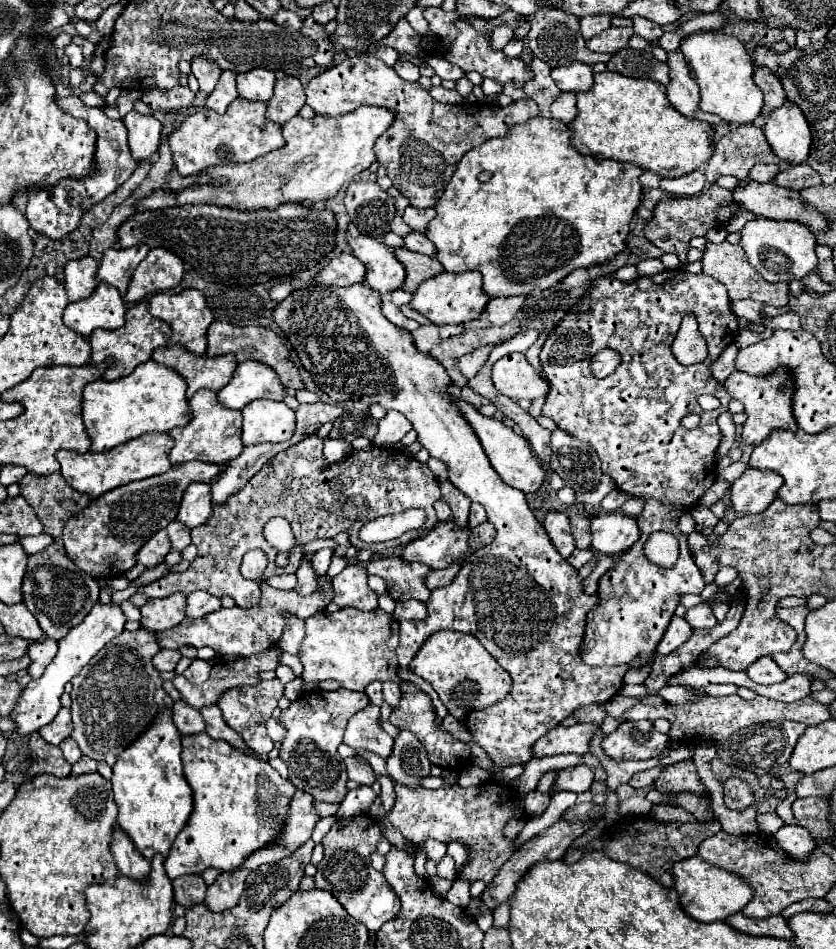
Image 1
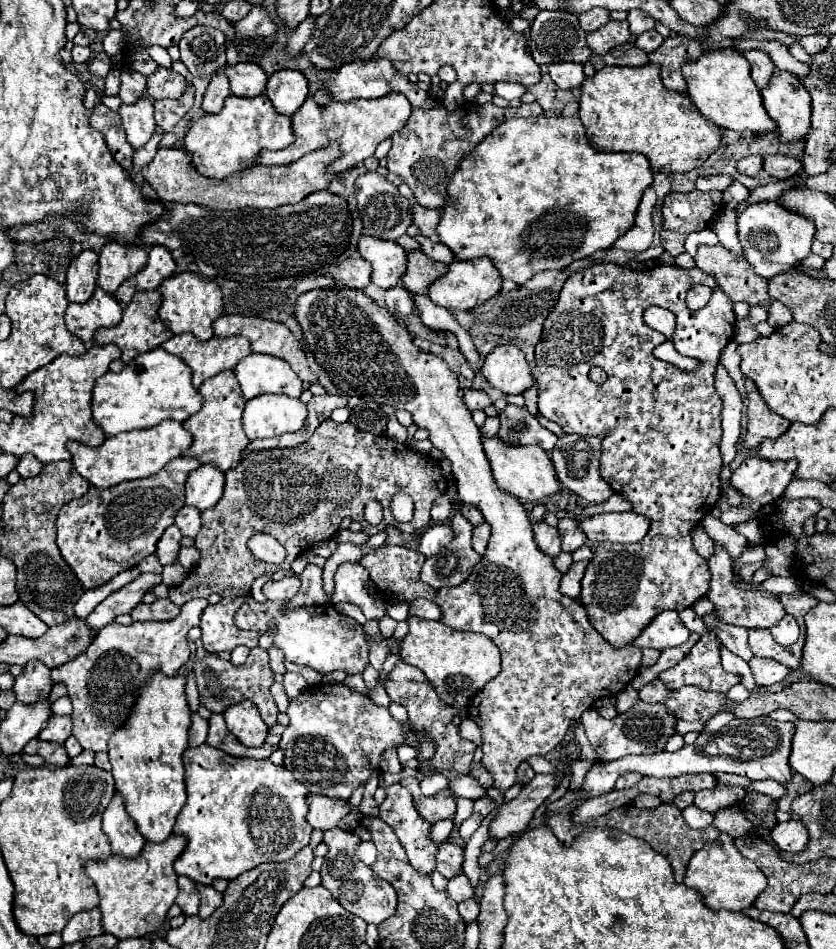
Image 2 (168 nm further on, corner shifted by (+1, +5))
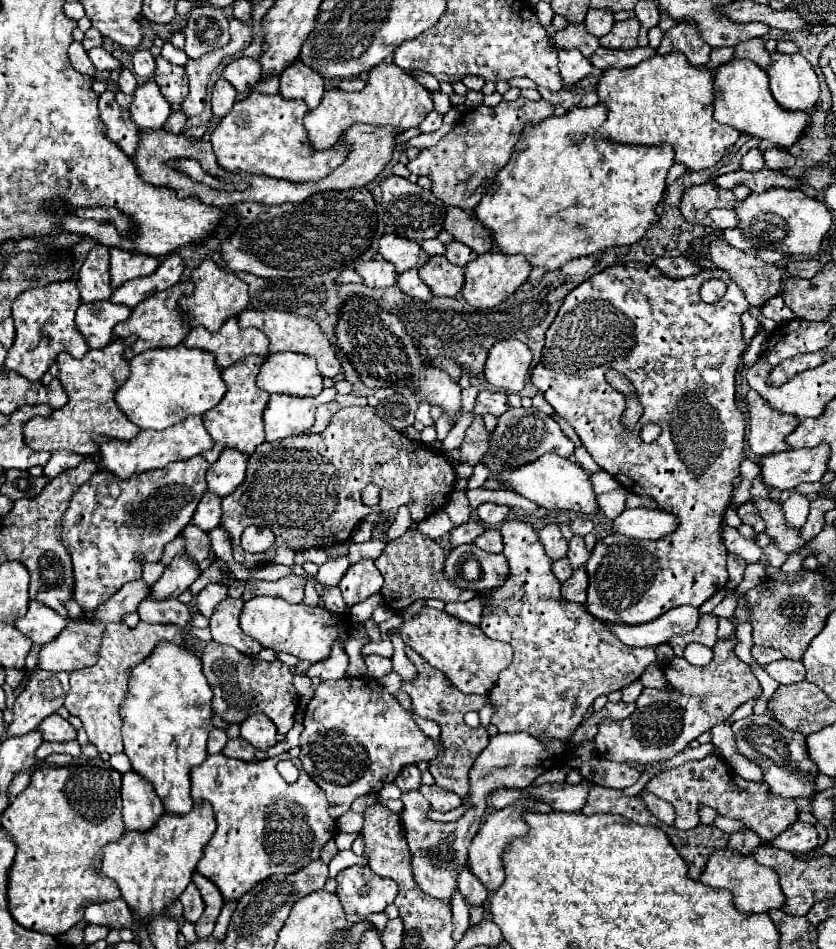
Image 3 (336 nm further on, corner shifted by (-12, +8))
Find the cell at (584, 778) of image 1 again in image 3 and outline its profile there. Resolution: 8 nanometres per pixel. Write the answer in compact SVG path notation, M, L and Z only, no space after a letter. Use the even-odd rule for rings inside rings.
M518 800L518 804L512 804L512 806L506 806L502 810L494 810L486 822L482 824L480 832L474 836L472 844L470 844L470 854L468 854L468 864L470 864L470 870L482 880L482 884L492 892L496 890L502 882L504 882L504 852L508 850L510 842L514 838L522 838L524 832L528 830L528 824L524 820L524 814L528 812L528 808L532 804L536 804L540 800Z

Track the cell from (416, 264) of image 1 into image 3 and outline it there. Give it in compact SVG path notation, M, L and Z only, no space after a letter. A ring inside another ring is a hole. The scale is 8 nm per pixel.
M432 256L418 270L434 296L456 296L464 284L464 268L450 264L444 256Z

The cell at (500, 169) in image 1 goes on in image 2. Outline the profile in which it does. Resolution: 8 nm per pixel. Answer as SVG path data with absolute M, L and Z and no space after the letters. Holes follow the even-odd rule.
M529 117L529 119L507 119L503 121L487 139L481 141L481 145L463 159L461 169L455 171L451 183L449 183L449 195L447 195L447 203L443 207L443 215L441 215L441 223L437 227L437 233L441 237L441 241L453 249L455 257L461 259L457 263L449 265L449 271L439 277L431 287L429 287L429 299L445 309L455 309L455 311L471 311L479 305L483 305L485 301L489 301L493 295L499 293L501 289L501 277L503 279L511 279L519 285L523 285L525 281L529 281L533 275L547 271L547 269L555 269L561 271L565 267L569 267L575 259L585 259L589 255L593 255L599 249L609 249L621 235L625 235L635 221L635 213L639 207L639 201L643 197L643 191L653 183L653 173L651 173L651 165L649 159L641 153L601 153L597 149L593 149L585 137L585 127L581 123L581 119L575 117ZM477 257L491 257L495 261L467 261L465 259L477 259Z

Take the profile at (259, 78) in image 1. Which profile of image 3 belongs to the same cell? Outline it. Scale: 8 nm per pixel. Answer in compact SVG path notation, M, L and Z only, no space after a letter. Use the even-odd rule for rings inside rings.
M236 58L226 66L224 78L238 90L238 94L244 94L262 80L262 66L254 58Z

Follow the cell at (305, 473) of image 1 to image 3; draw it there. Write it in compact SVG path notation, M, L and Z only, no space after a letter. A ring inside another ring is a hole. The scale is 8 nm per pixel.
M350 406L350 408L338 410L338 412L332 416L328 428L326 428L322 434L316 434L316 436L310 436L310 434L306 434L306 436L292 436L292 438L286 438L286 440L280 440L280 442L264 442L264 444L260 444L260 446L256 448L254 456L248 458L248 468L246 468L246 478L244 478L244 482L242 482L232 494L228 494L226 498L222 498L222 522L220 522L220 526L222 526L222 528L228 532L228 536L230 536L234 560L240 562L240 564L246 566L246 568L256 568L256 554L244 552L244 550L240 548L240 534L244 532L246 526L268 526L268 528L272 528L272 530L276 532L276 546L274 546L274 548L278 548L278 546L290 546L290 548L296 550L296 552L298 552L298 550L304 550L304 548L312 548L312 546L318 546L318 548L324 546L324 548L328 548L328 546L332 546L332 544L336 544L336 542L346 542L346 540L350 540L350 536L352 536L354 528L358 526L358 522L360 522L364 516L368 516L368 514L384 512L384 514L386 514L386 520L392 522L392 520L396 518L398 508L400 508L402 504L408 504L414 522L420 522L420 520L428 518L430 514L442 510L442 506L446 504L446 500L448 500L448 496L450 496L454 484L456 484L456 472L454 472L452 464L446 460L446 456L442 456L440 452L434 452L432 448L428 448L428 446L424 446L424 444L420 444L420 442L408 440L404 434L396 432L396 430L390 428L386 422L382 422L382 420L374 414L374 408L370 408L370 406L364 406L364 408ZM368 484L380 486L380 502L378 502L378 506L366 506L366 504L362 504L362 490L364 490Z

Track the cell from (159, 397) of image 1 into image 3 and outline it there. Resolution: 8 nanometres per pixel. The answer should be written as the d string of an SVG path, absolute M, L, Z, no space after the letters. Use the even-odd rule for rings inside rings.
M178 344L174 348L156 348L156 350L146 350L142 354L136 354L130 360L128 380L116 390L116 404L130 418L130 422L136 424L140 430L164 430L188 416L208 412L222 400L224 392L226 392L226 384L220 376L220 370L214 364L214 356L210 352L202 352Z

